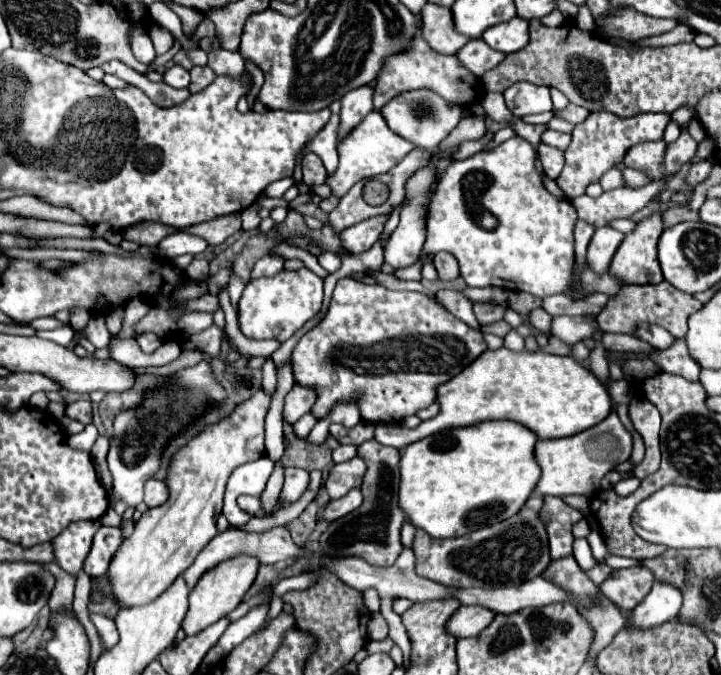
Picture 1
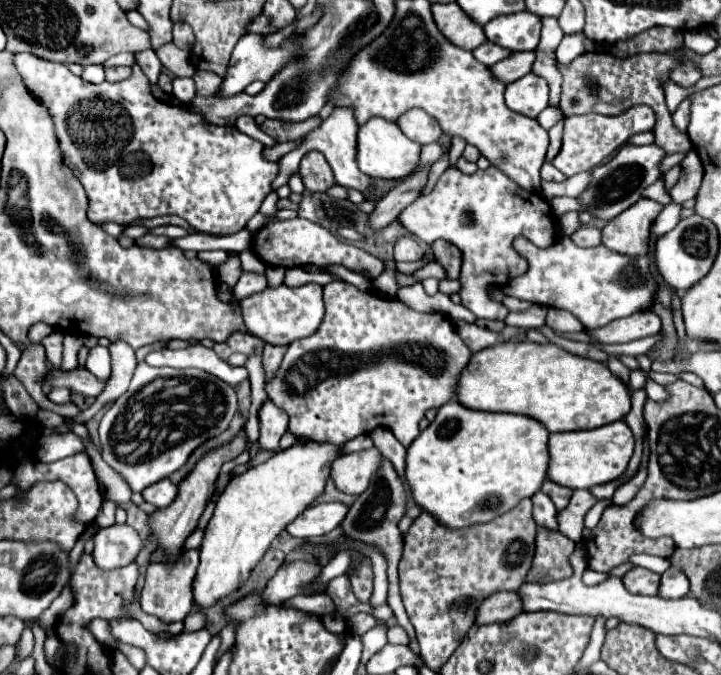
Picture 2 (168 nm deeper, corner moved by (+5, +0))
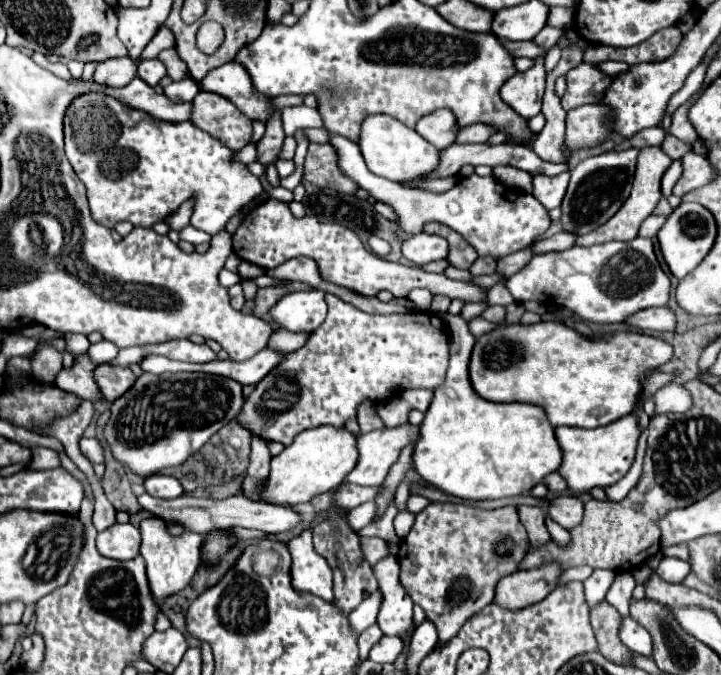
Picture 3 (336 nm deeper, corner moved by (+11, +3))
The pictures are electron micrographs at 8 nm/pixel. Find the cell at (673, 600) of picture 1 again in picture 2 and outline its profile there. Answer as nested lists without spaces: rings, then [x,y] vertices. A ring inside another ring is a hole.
[[[674,567],[666,569],[662,573],[662,579],[660,579],[658,597],[674,601],[674,599],[680,599],[680,597],[686,597],[686,595],[688,595],[688,579],[684,577],[684,573],[674,569]]]

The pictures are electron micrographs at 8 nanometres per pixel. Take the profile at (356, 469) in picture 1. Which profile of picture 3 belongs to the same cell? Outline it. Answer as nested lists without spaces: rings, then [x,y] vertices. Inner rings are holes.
[[[410,422],[394,428],[380,428],[358,436],[360,464],[346,478],[360,486],[380,486],[390,472],[390,466],[398,460],[400,452],[408,444],[416,444],[420,438],[420,426]]]

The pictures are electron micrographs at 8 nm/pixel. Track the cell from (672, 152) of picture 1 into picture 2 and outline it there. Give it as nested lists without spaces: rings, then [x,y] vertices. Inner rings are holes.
[[[656,143],[642,145],[642,147],[638,147],[638,145],[622,147],[610,161],[606,161],[604,165],[600,165],[592,171],[592,183],[586,189],[586,193],[580,195],[580,201],[584,203],[586,211],[592,217],[614,219],[618,213],[632,207],[640,199],[640,193],[662,177],[660,163],[664,157],[666,157],[666,151],[662,147],[658,147]]]

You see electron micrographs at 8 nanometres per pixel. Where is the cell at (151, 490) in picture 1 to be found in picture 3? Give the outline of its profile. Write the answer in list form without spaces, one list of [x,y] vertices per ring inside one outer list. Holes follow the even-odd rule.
[[[150,476],[144,482],[146,492],[156,498],[178,498],[184,494],[182,484],[174,476]]]

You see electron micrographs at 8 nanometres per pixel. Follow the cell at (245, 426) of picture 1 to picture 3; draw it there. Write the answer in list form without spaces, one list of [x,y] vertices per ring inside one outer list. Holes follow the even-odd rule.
[[[280,330],[274,332],[270,336],[268,346],[276,346],[276,350],[286,350],[286,352],[294,352],[298,348],[302,348],[308,342],[310,332],[290,332],[290,330]]]

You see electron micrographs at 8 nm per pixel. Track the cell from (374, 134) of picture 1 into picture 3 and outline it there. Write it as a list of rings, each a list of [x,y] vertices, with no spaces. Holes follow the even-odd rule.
[[[386,114],[368,116],[362,122],[358,146],[360,146],[360,152],[364,156],[368,170],[392,182],[420,180],[428,176],[432,170],[436,170],[440,164],[440,152],[430,142],[426,142],[416,130],[396,122],[394,118],[388,118]]]

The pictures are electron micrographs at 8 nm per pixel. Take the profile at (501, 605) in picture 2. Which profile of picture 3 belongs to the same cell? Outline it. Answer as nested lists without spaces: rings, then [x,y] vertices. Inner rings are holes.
[[[544,562],[544,566],[540,564],[538,568],[510,574],[508,578],[498,582],[494,602],[508,610],[526,608],[544,600],[544,596],[548,596],[556,588],[560,576],[560,562]]]

